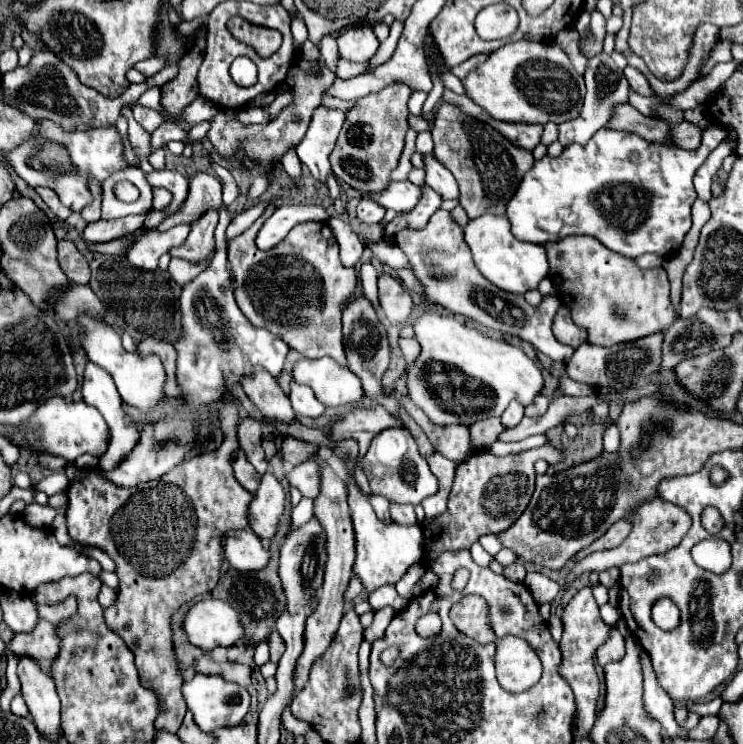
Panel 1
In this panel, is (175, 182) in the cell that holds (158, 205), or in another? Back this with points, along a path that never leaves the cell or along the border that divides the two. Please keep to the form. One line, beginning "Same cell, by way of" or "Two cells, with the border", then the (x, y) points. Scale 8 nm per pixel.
Two cells, with the border (152, 188), (165, 188), (173, 194), (172, 205), (168, 208), (167, 211)

